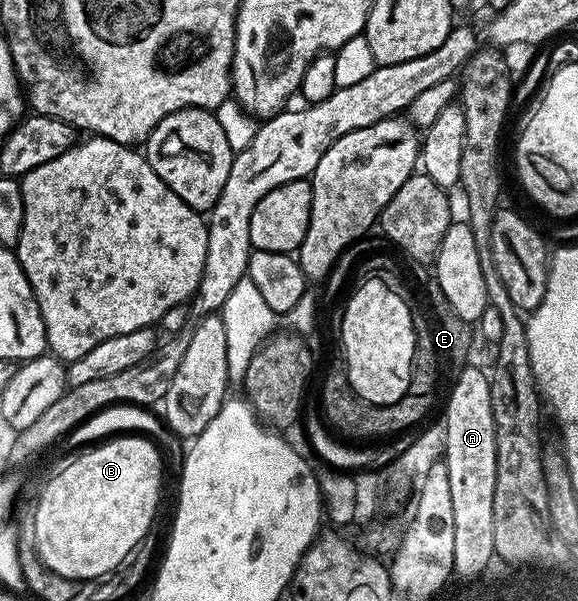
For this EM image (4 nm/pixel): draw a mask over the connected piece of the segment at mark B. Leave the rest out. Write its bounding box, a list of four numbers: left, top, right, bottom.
[31,436,162,580]

